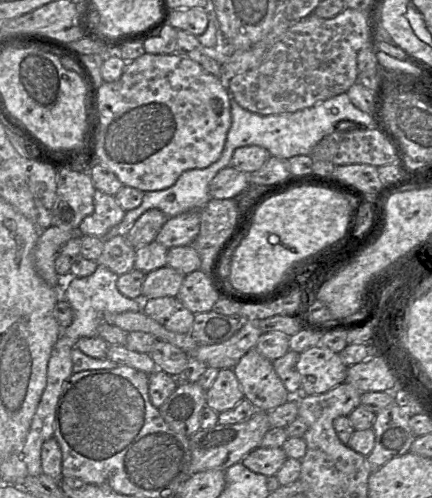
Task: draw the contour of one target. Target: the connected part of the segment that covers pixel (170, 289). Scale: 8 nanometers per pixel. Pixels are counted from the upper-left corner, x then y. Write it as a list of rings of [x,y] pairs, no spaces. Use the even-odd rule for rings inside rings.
[[[167,265],[146,273],[142,284],[142,300],[164,296],[176,297],[184,276]]]

